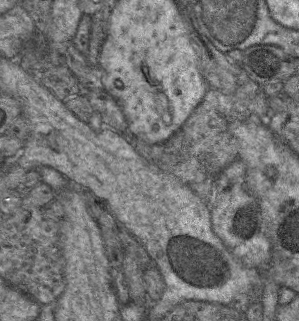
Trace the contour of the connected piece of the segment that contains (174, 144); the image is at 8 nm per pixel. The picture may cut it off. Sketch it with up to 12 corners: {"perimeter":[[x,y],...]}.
{"perimeter":[[202,102],[167,141],[131,138],[207,203],[238,158],[229,120]]}

